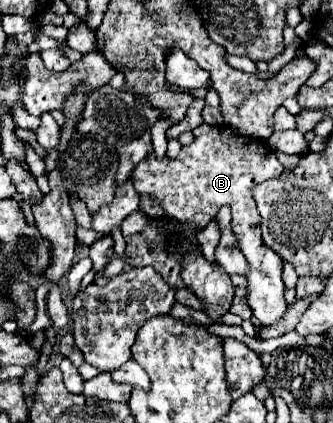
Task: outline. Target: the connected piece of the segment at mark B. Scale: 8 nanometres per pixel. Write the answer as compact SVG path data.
M202 124L194 128L194 142L190 146L182 146L174 160L168 156L156 158L152 152L134 168L132 174L138 194L152 196L164 206L166 214L172 214L172 218L180 222L188 222L188 226L196 226L198 232L216 220L216 214L222 206L232 208L232 234L236 236L238 248L248 262L248 274L244 276L248 280L246 298L262 326L278 322L286 312L286 288L280 278L282 258L262 242L260 214L252 198L252 188L264 180L278 178L282 172L284 168L278 162L274 148L270 148L264 140L232 134L232 130L228 130L224 124Z

